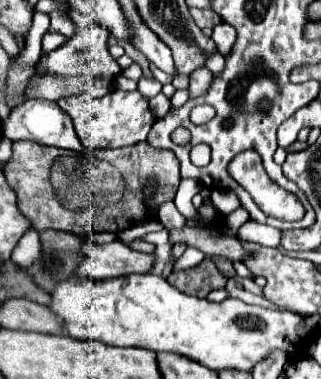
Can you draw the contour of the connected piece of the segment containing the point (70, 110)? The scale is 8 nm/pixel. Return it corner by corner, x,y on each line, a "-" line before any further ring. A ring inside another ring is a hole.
115,90
115,100
91,98
89,94
77,94
61,98
59,108
63,108
71,118
75,132
85,148
125,148
137,142
143,142
155,122
155,114
149,108
149,98
141,92
121,92
-
93,108
99,108
93,116

